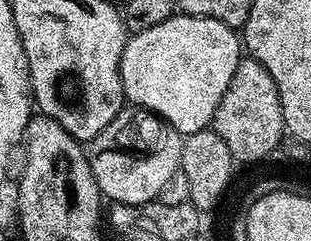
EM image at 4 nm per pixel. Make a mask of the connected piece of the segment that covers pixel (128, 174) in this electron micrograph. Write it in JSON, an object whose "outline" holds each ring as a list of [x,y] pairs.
{"outline":[[[129,105],[127,108],[121,108],[114,116],[114,120],[110,120],[110,124],[106,124],[106,128],[98,137],[92,139],[90,143],[90,161],[92,163],[92,171],[94,172],[94,180],[100,185],[101,195],[105,199],[111,200],[113,203],[125,202],[126,204],[142,204],[143,202],[150,202],[161,197],[160,194],[164,190],[164,185],[171,180],[172,177],[177,177],[180,169],[180,157],[182,156],[182,148],[184,147],[184,138],[175,130],[172,125],[164,119],[158,117],[156,114],[150,113],[148,110],[142,110],[139,106]]]}

